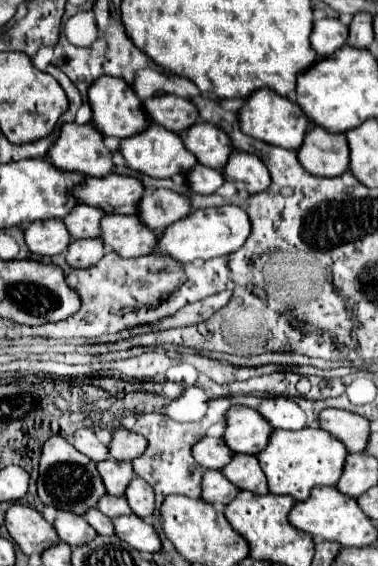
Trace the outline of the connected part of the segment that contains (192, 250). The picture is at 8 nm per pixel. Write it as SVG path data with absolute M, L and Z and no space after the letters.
M222 206L222 208L208 208L194 210L192 214L184 216L184 220L174 222L166 228L156 242L156 256L170 256L178 262L194 262L194 260L210 260L216 256L226 256L236 252L250 234L250 220L246 212L238 206Z

